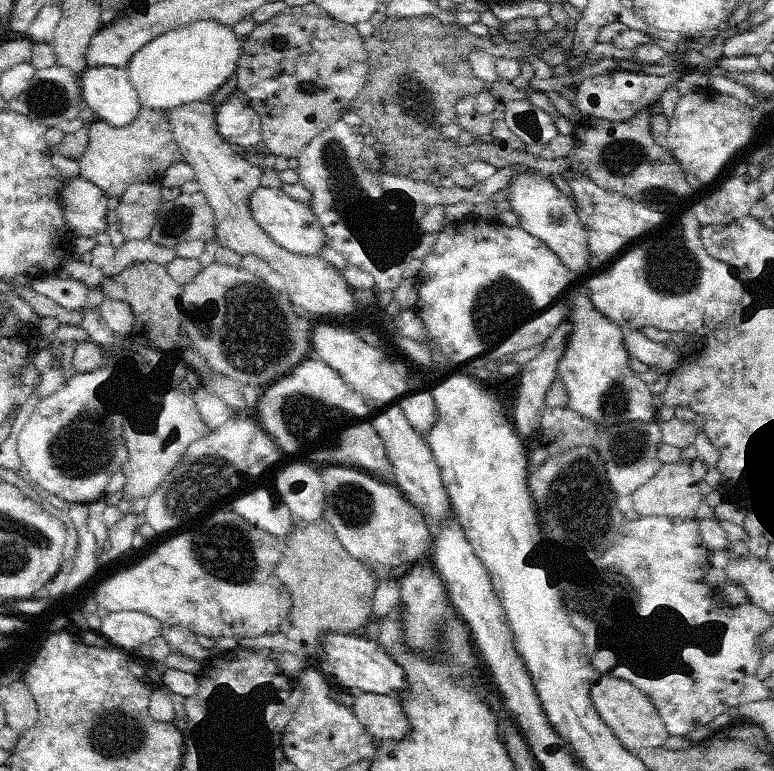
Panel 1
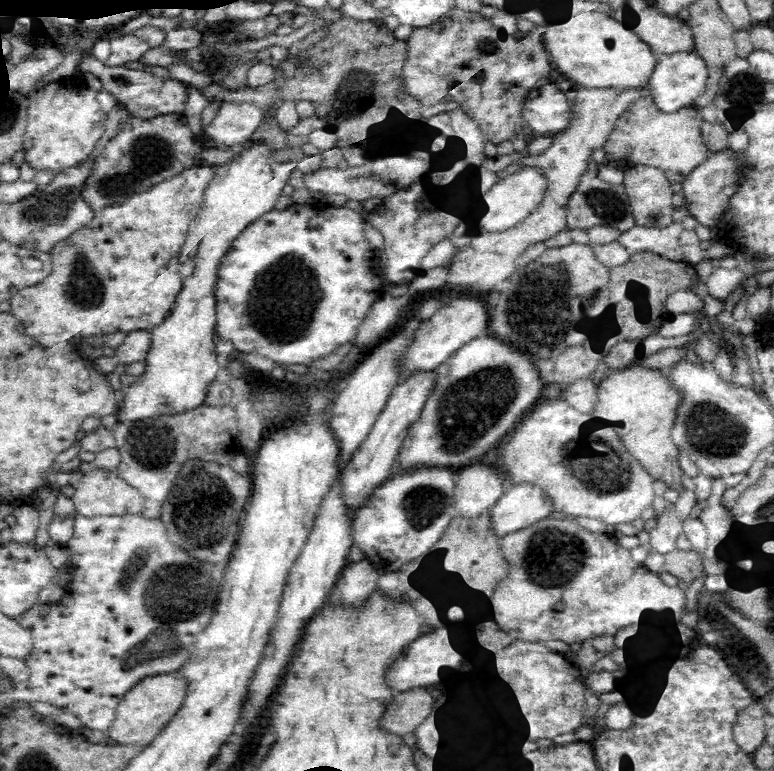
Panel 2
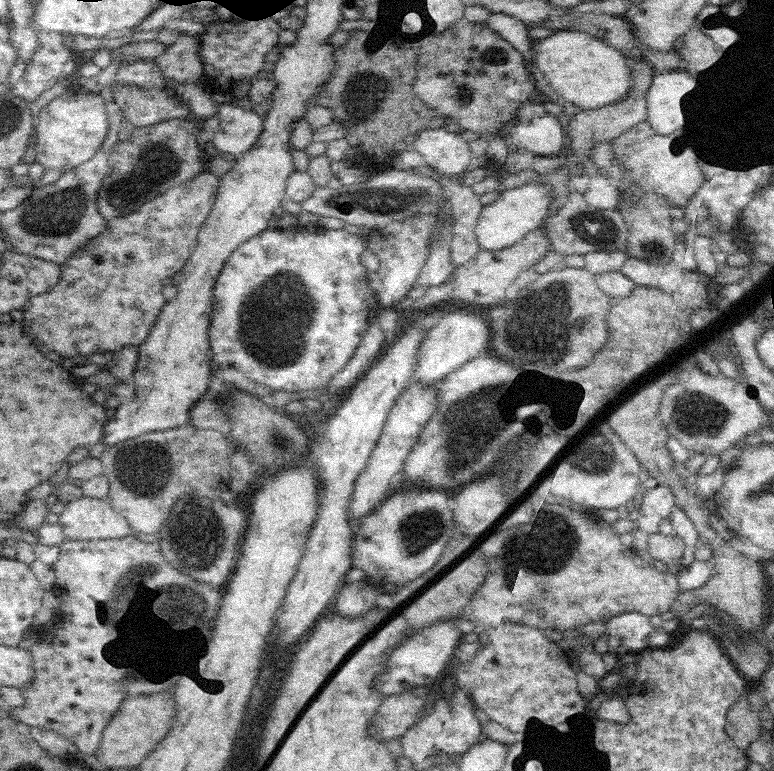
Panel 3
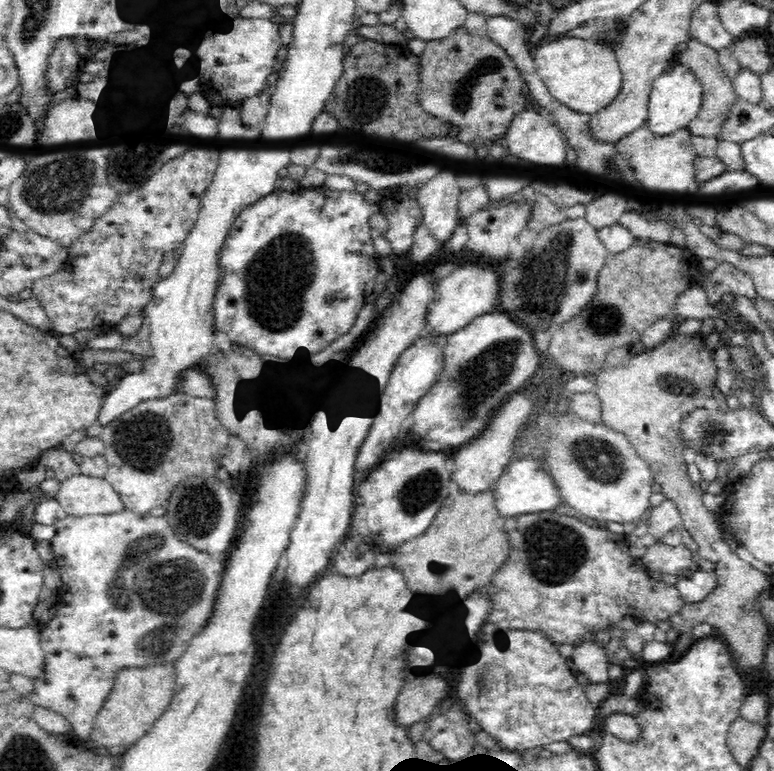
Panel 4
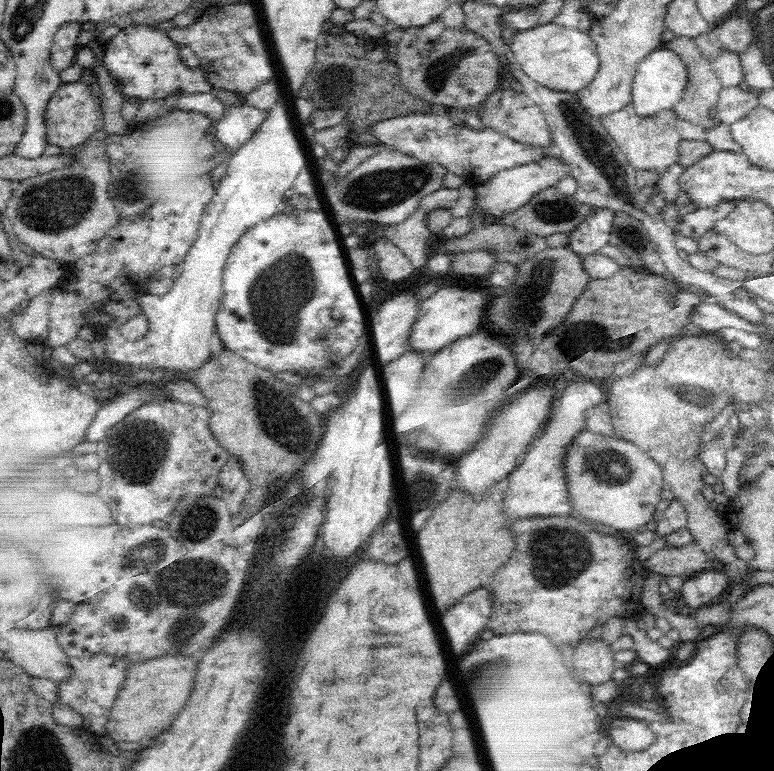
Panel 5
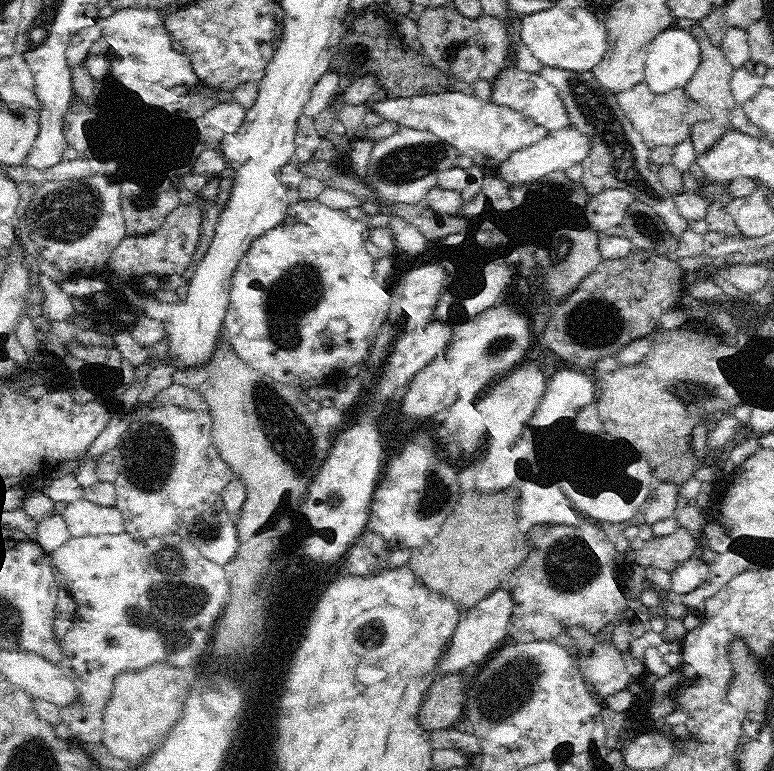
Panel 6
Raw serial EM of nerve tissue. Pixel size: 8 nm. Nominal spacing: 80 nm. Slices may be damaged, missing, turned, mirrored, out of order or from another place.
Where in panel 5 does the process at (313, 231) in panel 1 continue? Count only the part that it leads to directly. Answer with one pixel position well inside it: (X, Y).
(510, 190)

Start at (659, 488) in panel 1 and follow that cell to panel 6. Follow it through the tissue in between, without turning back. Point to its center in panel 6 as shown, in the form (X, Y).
(84, 518)

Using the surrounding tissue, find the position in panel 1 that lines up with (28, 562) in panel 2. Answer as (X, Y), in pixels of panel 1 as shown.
(752, 564)

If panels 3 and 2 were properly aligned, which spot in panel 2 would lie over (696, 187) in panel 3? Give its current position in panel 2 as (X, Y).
(700, 157)

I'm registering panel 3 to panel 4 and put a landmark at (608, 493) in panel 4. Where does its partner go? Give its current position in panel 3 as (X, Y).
(600, 480)

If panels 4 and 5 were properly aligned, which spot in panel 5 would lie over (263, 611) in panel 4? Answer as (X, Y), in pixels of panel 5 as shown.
(290, 608)

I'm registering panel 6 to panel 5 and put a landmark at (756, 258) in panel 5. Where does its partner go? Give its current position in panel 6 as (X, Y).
(763, 241)

